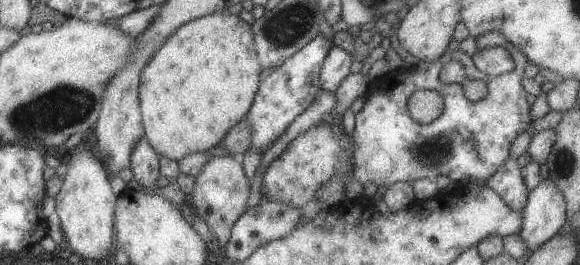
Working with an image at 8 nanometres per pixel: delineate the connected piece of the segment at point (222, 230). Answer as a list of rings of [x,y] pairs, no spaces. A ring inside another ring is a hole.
[[[231,155],[225,157],[212,156],[204,163],[201,173],[194,177],[191,196],[188,197],[192,212],[205,221],[210,233],[224,247],[230,236],[230,229],[235,221],[245,213],[250,182],[243,174],[239,158]]]

